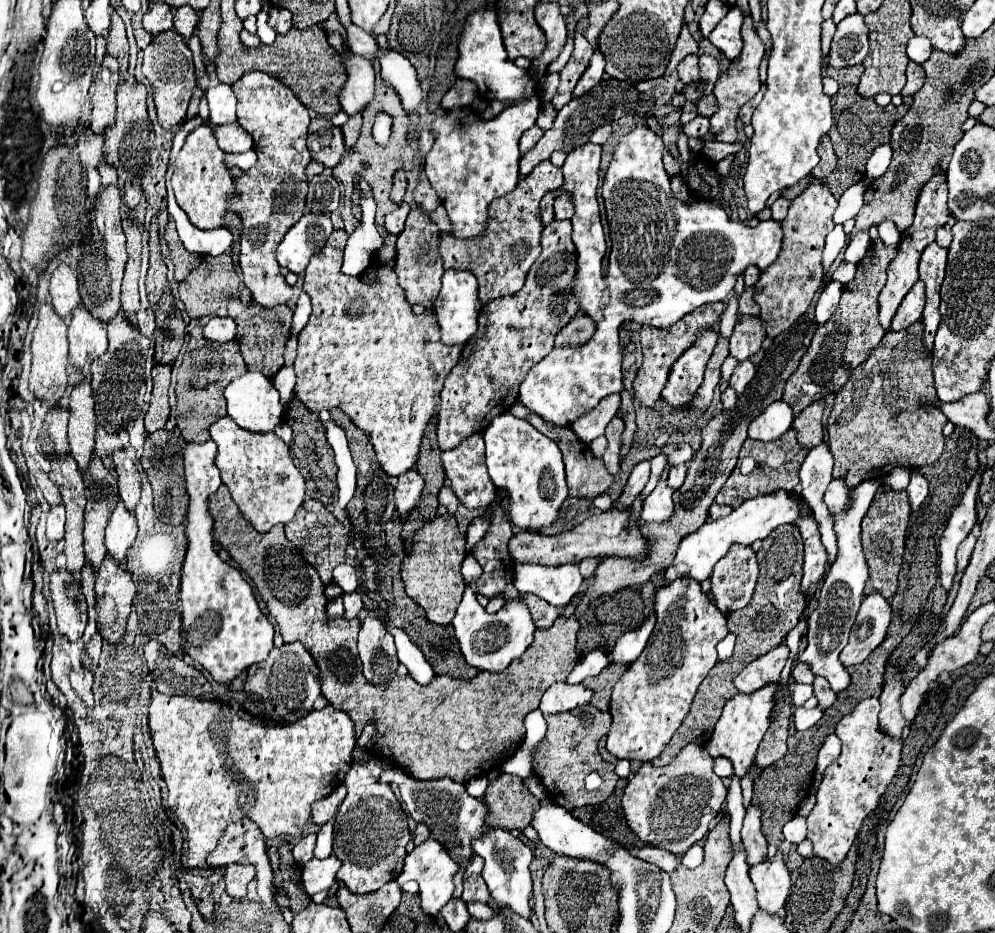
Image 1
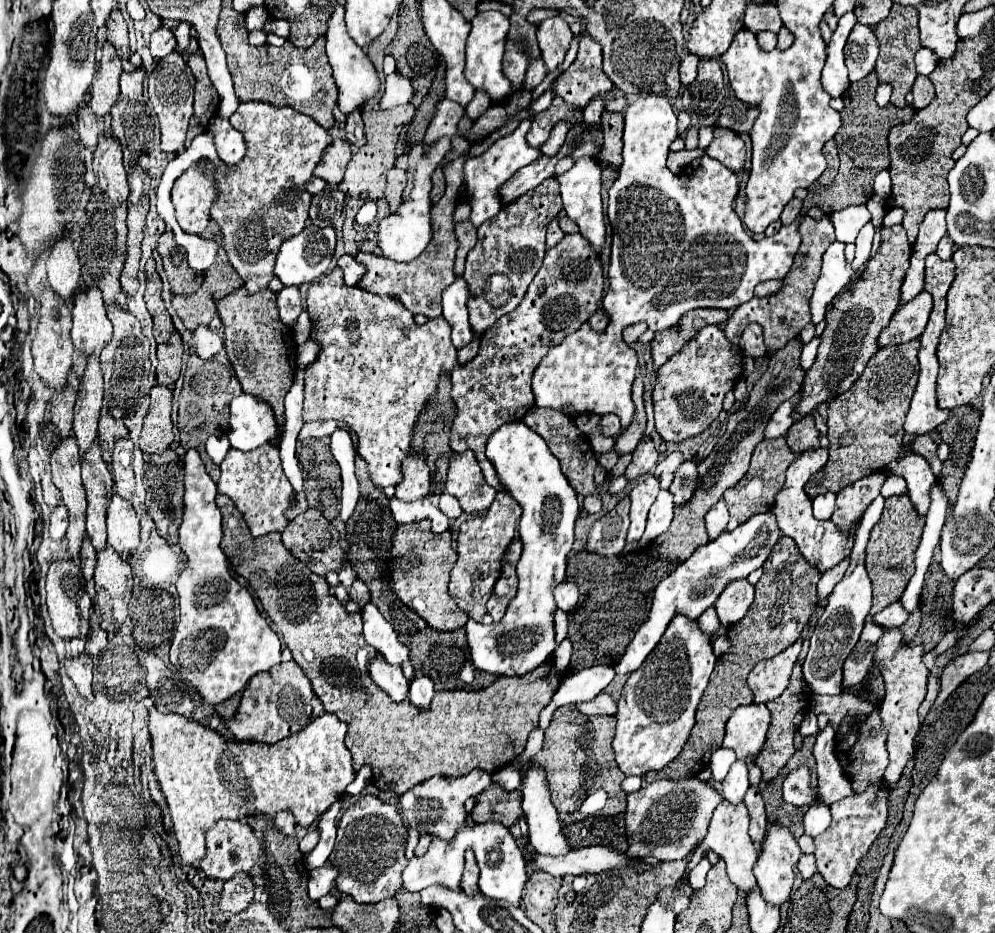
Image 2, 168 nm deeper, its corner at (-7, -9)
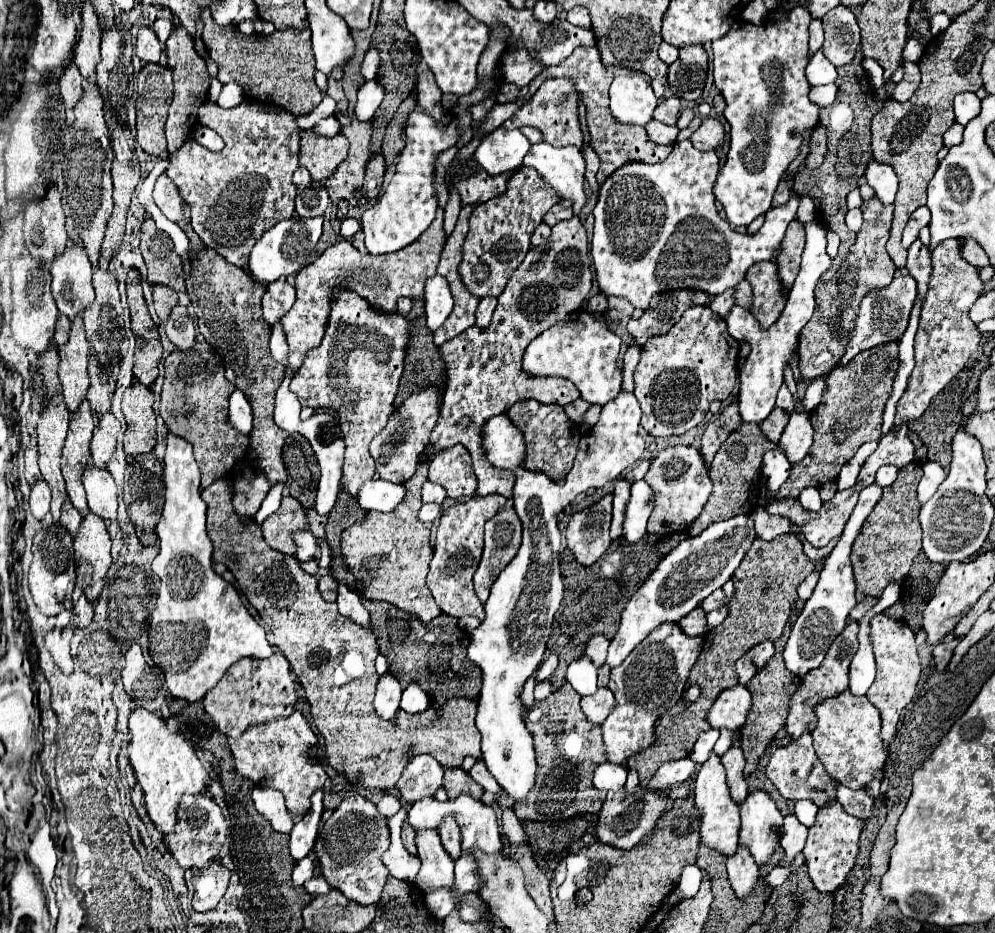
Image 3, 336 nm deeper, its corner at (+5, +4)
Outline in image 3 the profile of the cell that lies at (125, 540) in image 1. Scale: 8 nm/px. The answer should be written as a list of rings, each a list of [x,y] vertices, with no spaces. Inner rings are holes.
[[[88,465],[82,473],[82,485],[86,489],[90,511],[104,521],[114,521],[118,507],[118,487],[112,475],[106,469],[94,469],[92,465]]]

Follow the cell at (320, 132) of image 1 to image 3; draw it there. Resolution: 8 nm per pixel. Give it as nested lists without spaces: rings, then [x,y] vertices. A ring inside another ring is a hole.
[[[314,131],[300,135],[300,165],[312,175],[312,181],[326,181],[348,155],[348,139],[338,133],[336,137],[322,137]]]

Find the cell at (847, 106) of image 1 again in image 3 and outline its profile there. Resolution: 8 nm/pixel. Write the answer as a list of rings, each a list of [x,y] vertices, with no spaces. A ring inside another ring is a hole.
[[[858,47],[858,53],[850,65],[844,65],[838,69],[838,79],[834,81],[838,85],[836,101],[830,107],[820,109],[818,121],[828,129],[828,153],[824,157],[824,163],[818,169],[802,169],[794,177],[794,193],[798,197],[808,195],[816,205],[816,219],[828,229],[838,233],[840,237],[840,251],[836,257],[842,261],[848,257],[848,251],[852,243],[856,241],[856,235],[846,227],[844,215],[846,215],[846,195],[858,187],[858,179],[864,175],[868,161],[872,159],[872,147],[870,147],[870,119],[882,109],[882,103],[876,103],[874,89],[866,81],[866,73],[862,69],[862,51]]]

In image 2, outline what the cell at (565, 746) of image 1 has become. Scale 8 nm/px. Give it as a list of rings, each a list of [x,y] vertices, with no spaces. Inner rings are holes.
[[[570,706],[554,712],[546,728],[544,748],[534,756],[532,764],[546,772],[552,804],[560,810],[564,824],[589,816],[616,816],[626,810],[626,792],[620,786],[626,776],[618,770],[612,750],[614,728],[614,716],[582,716]]]

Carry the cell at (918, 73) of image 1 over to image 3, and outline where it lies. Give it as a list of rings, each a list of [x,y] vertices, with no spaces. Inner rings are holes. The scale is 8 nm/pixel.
[[[906,61],[906,75],[904,75],[904,79],[896,85],[896,89],[894,89],[894,93],[892,93],[892,99],[896,99],[896,101],[908,101],[912,95],[914,95],[914,91],[918,89],[918,85],[920,85],[920,71],[918,71],[918,65],[916,63],[910,63],[910,61]]]

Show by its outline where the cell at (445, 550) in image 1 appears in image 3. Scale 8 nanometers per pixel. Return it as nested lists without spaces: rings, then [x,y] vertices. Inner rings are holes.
[[[420,463],[414,477],[406,481],[404,501],[392,513],[368,511],[362,521],[344,529],[340,537],[342,561],[356,579],[356,591],[362,593],[364,599],[392,603],[394,607],[416,615],[422,623],[430,623],[442,613],[426,585],[428,563],[432,559],[430,523],[422,523],[418,519],[418,511],[422,507],[420,489],[426,479],[428,463]]]

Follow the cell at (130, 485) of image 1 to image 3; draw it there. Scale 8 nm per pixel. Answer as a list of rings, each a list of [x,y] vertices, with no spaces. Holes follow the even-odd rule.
[[[92,439],[90,441],[90,457],[96,467],[106,467],[108,459],[116,449],[116,439]]]

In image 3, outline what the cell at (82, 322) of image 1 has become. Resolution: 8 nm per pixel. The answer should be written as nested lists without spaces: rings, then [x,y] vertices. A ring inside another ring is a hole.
[[[68,241],[64,253],[54,257],[52,267],[52,295],[58,311],[74,319],[94,301],[92,265],[82,249],[82,243]]]

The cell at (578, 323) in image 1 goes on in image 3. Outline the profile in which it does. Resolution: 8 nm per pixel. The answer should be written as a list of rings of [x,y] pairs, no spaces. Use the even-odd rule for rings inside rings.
[[[598,293],[598,295],[594,295],[594,297],[588,301],[588,309],[590,309],[592,313],[606,313],[606,311],[608,311],[606,295],[604,295],[604,293]]]

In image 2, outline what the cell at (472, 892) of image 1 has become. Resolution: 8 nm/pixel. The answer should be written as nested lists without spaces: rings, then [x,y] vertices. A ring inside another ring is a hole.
[[[468,850],[466,852],[466,866],[464,866],[464,876],[462,876],[462,890],[466,894],[480,894],[480,888],[478,888],[478,878],[480,878],[480,868],[476,864],[476,858],[474,858],[474,852]]]

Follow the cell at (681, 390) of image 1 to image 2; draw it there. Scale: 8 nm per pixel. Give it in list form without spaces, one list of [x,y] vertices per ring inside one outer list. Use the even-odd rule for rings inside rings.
[[[718,326],[700,330],[682,352],[674,354],[660,370],[652,392],[656,430],[664,440],[680,442],[700,434],[722,410],[722,400],[742,376],[742,352],[734,348]]]

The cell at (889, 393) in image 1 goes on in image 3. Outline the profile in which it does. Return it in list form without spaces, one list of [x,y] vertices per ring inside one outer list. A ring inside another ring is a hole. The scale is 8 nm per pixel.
[[[898,343],[878,345],[858,353],[846,367],[836,367],[826,379],[826,391],[818,409],[810,413],[814,429],[814,445],[802,463],[792,465],[788,481],[778,491],[778,499],[796,499],[806,487],[822,487],[836,481],[844,463],[848,463],[860,445],[880,437],[882,411],[890,397],[894,373],[898,367]]]

